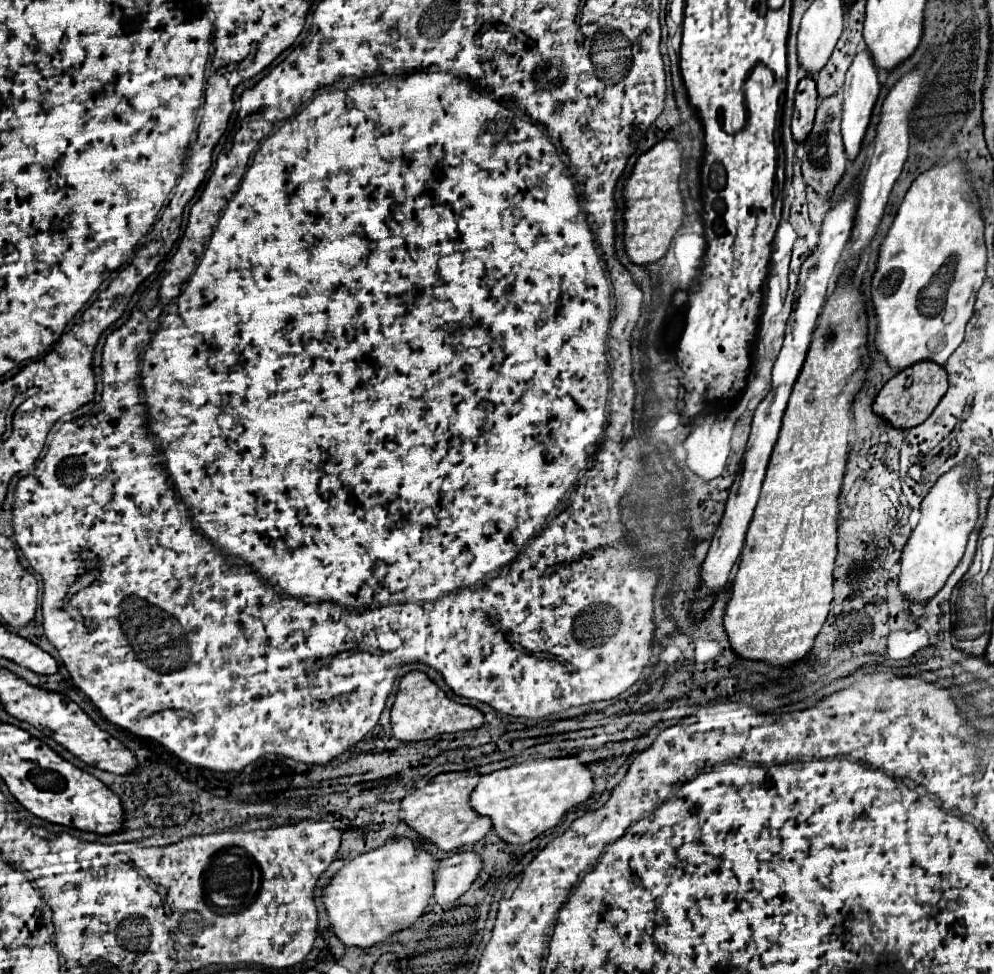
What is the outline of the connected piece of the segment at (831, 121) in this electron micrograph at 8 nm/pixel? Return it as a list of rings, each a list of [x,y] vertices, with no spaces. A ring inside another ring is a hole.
[[[834,93],[832,97],[824,97],[818,99],[818,109],[816,109],[816,119],[814,119],[814,127],[812,133],[808,133],[806,141],[802,143],[802,175],[804,181],[822,197],[830,197],[834,185],[838,183],[838,179],[842,177],[844,169],[846,169],[846,151],[844,151],[844,143],[840,137],[840,117],[842,117],[842,105],[840,105],[840,93]]]

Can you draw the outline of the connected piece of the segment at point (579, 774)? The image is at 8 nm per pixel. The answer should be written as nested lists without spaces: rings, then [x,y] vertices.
[[[576,757],[538,758],[536,761],[540,762],[540,766],[536,765],[536,777],[528,777],[528,779],[506,779],[504,781],[503,769],[492,771],[492,773],[480,777],[480,783],[476,785],[476,789],[470,795],[472,809],[478,815],[490,817],[496,835],[500,839],[504,839],[506,843],[528,843],[528,841],[532,841],[540,833],[556,827],[558,821],[562,819],[562,815],[570,807],[582,805],[594,793],[594,779],[592,779],[590,769],[588,769],[588,765],[580,763]]]

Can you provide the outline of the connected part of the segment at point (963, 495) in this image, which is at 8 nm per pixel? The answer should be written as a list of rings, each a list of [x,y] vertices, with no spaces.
[[[972,457],[954,465],[950,471],[938,477],[920,505],[920,523],[912,531],[902,551],[900,591],[908,601],[926,601],[938,593],[964,555],[968,535],[976,527],[978,519],[978,477],[974,467],[976,461]]]

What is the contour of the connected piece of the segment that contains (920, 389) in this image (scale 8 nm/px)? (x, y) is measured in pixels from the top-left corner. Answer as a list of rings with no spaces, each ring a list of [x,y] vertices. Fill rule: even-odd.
[[[922,361],[918,365],[910,365],[902,373],[896,373],[878,393],[874,401],[874,411],[882,415],[886,421],[890,421],[894,427],[908,429],[914,425],[920,425],[930,417],[930,413],[936,409],[940,399],[944,397],[948,389],[948,373],[946,367],[940,367],[932,361]]]

